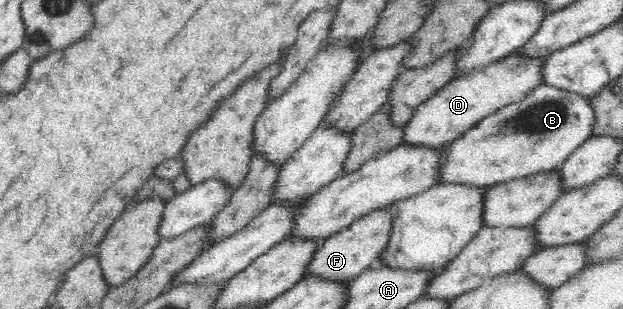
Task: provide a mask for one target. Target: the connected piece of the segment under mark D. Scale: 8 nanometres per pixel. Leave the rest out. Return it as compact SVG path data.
M517 55L509 56L483 67L475 69L473 73L463 75L461 79L451 79L436 94L420 103L402 127L402 144L411 147L426 147L427 149L440 149L445 144L453 142L473 127L480 119L510 103L517 103L530 89L542 83L540 67L543 59L520 59Z

